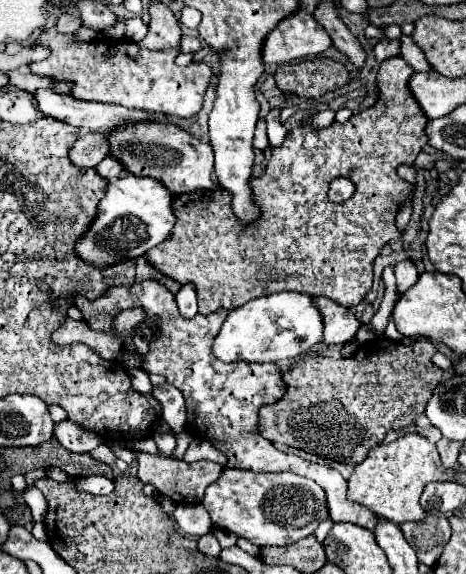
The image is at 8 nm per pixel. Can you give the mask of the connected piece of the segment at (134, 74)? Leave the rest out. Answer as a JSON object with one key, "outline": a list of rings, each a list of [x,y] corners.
{"outline":[[[43,32],[39,44],[45,44],[53,50],[53,54],[43,60],[31,64],[31,72],[51,76],[55,80],[73,82],[71,96],[79,100],[95,100],[107,104],[119,104],[125,108],[141,108],[147,112],[157,112],[165,116],[177,118],[193,118],[201,106],[203,96],[209,86],[211,68],[203,62],[189,64],[187,68],[175,66],[175,56],[179,50],[141,50],[133,42],[85,42],[73,44],[73,36],[49,34]]]}

